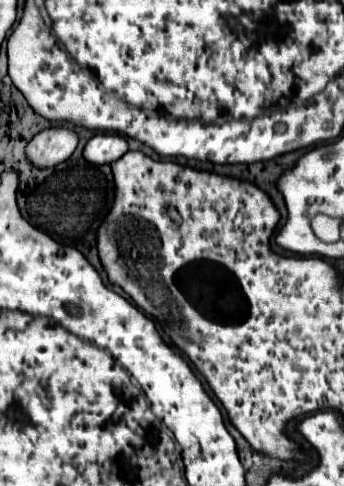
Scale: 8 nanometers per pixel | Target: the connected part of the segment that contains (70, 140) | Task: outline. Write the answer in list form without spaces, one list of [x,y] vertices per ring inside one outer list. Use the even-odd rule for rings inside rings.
[[[50,127],[34,135],[26,145],[26,159],[36,169],[64,163],[76,149],[78,135],[68,127]]]

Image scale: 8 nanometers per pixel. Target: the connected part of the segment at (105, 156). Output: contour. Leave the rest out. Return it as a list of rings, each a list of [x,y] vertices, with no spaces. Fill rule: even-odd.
[[[98,133],[84,145],[82,157],[88,163],[104,165],[120,159],[126,151],[128,151],[128,143],[124,137],[116,133]]]

